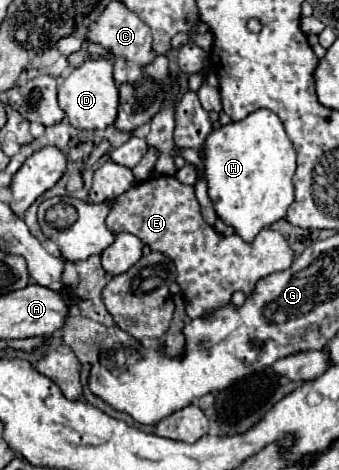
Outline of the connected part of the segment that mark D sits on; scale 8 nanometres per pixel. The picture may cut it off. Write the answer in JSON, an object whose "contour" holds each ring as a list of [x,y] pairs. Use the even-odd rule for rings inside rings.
{"contour":[[[88,59],[82,67],[74,69],[58,85],[58,103],[76,129],[106,129],[112,125],[118,109],[118,85],[112,77],[112,63],[108,59]]]}

